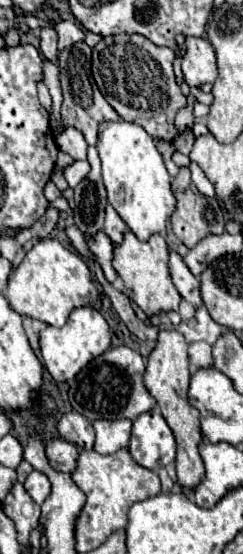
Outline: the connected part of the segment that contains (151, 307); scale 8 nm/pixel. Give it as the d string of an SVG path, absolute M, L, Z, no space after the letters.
M132 231L124 233L124 241L114 245L112 265L116 273L124 279L126 295L146 313L156 315L158 311L174 311L180 303L180 293L176 291L170 269L168 269L168 245L162 235L152 235L148 241L140 241Z

